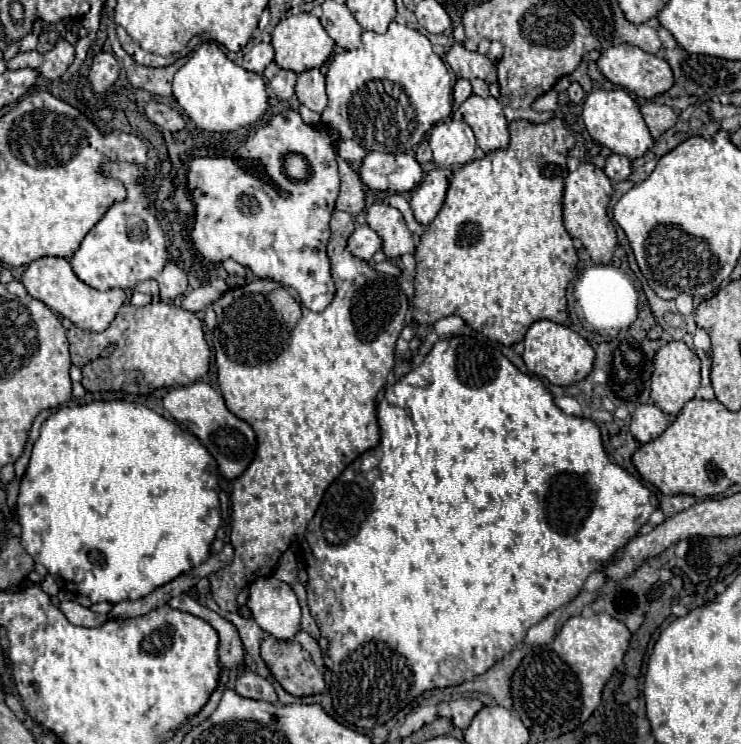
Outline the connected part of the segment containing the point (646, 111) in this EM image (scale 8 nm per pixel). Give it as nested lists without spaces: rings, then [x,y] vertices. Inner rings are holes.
[[[655,102],[643,104],[641,114],[645,118],[645,124],[647,124],[653,140],[657,140],[667,128],[671,128],[677,122],[677,114],[669,106],[655,104]]]

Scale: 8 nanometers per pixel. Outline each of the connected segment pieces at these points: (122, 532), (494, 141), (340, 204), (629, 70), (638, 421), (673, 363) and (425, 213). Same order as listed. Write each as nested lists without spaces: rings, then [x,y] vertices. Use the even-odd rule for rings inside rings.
[[[109,400],[109,402],[91,402],[91,404],[81,404],[81,406],[65,406],[55,410],[41,426],[41,434],[37,442],[33,444],[31,460],[27,466],[27,472],[21,480],[19,488],[19,498],[17,498],[17,514],[19,514],[19,524],[21,524],[21,540],[23,548],[27,554],[43,564],[49,574],[55,578],[59,588],[69,590],[69,592],[81,592],[91,598],[91,602],[111,602],[117,604],[121,600],[137,600],[139,596],[151,594],[155,588],[171,582],[175,576],[187,572],[189,568],[201,564],[209,556],[209,544],[215,538],[215,532],[221,524],[221,510],[219,510],[219,484],[215,476],[215,460],[199,444],[183,424],[175,420],[167,420],[153,410],[149,410],[143,404],[135,402],[125,402],[125,400]]]
[[[473,94],[461,104],[461,114],[475,132],[477,144],[483,152],[505,150],[509,146],[507,120],[497,98],[481,98]]]
[[[337,156],[337,166],[341,176],[341,192],[339,192],[335,208],[351,216],[357,216],[365,208],[365,188],[363,184],[359,184],[357,172],[339,156]]]
[[[619,44],[619,46],[611,46],[611,48],[603,50],[601,58],[597,60],[597,66],[607,80],[611,80],[613,84],[617,84],[621,88],[627,88],[635,96],[647,98],[647,100],[665,94],[675,82],[671,66],[663,58],[651,56],[651,54],[647,54],[641,48],[631,46],[631,44]]]
[[[641,404],[631,416],[631,434],[637,442],[647,444],[661,436],[669,426],[669,418],[655,404]]]
[[[667,342],[659,348],[653,358],[653,376],[651,376],[651,398],[665,414],[679,414],[681,408],[695,396],[701,386],[699,376],[701,362],[697,354],[685,342]]]
[[[435,168],[435,170],[427,172],[423,182],[411,192],[409,204],[411,204],[413,216],[419,224],[427,226],[437,216],[437,212],[439,212],[439,208],[443,206],[443,200],[445,200],[449,176],[451,176],[451,170]]]

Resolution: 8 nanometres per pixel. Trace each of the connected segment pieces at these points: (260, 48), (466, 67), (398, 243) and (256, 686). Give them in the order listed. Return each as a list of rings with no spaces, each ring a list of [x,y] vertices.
[[[255,44],[245,56],[243,56],[243,68],[249,72],[261,74],[267,64],[273,60],[273,46],[271,44]]]
[[[455,42],[451,46],[451,50],[445,56],[447,64],[453,68],[457,78],[465,78],[465,80],[475,80],[481,78],[485,82],[497,82],[497,74],[495,74],[495,66],[493,62],[479,52],[469,52],[463,44]]]
[[[373,204],[367,210],[367,224],[375,230],[383,242],[381,250],[389,260],[413,254],[413,236],[405,224],[403,214],[397,208],[385,204]]]
[[[253,670],[241,672],[241,676],[237,678],[237,684],[235,684],[235,692],[245,698],[277,704],[277,694],[275,694],[275,688],[271,686],[271,682]]]

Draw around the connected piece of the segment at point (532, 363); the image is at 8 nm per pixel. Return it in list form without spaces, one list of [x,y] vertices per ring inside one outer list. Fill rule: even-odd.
[[[537,320],[537,322],[533,322],[529,326],[529,330],[527,330],[527,334],[525,334],[523,344],[525,344],[523,360],[525,360],[525,366],[529,368],[529,372],[535,374],[535,376],[539,374],[539,376],[547,378],[555,386],[575,384],[575,382],[583,380],[593,368],[595,352],[587,344],[587,340],[581,338],[571,328],[555,324],[551,320]]]

